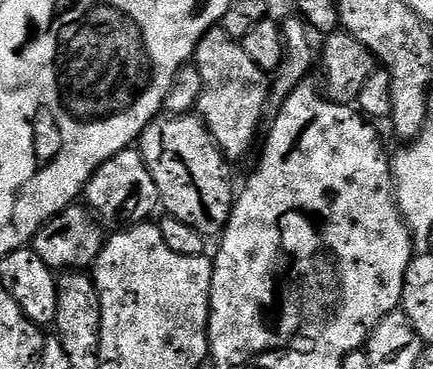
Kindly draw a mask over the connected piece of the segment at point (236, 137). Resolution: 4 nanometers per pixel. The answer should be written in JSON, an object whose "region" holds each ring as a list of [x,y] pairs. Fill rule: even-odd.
{"region":[[[220,27],[203,35],[195,54],[195,64],[201,80],[196,112],[221,148],[221,154],[230,162],[237,161],[252,151],[253,140],[261,129],[261,116],[269,97],[266,70],[251,63],[241,42],[233,41]]]}

